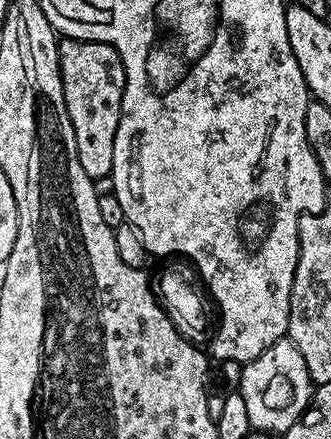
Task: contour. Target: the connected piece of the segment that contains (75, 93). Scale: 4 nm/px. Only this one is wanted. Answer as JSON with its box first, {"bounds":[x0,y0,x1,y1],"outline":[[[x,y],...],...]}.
{"bounds":[59,38,125,181],"outline":[[[63,38],[59,41],[59,69],[63,83],[65,110],[73,122],[73,138],[77,138],[77,158],[93,181],[110,177],[113,166],[113,138],[121,122],[121,102],[125,94],[125,66],[117,50],[108,44]]]}

